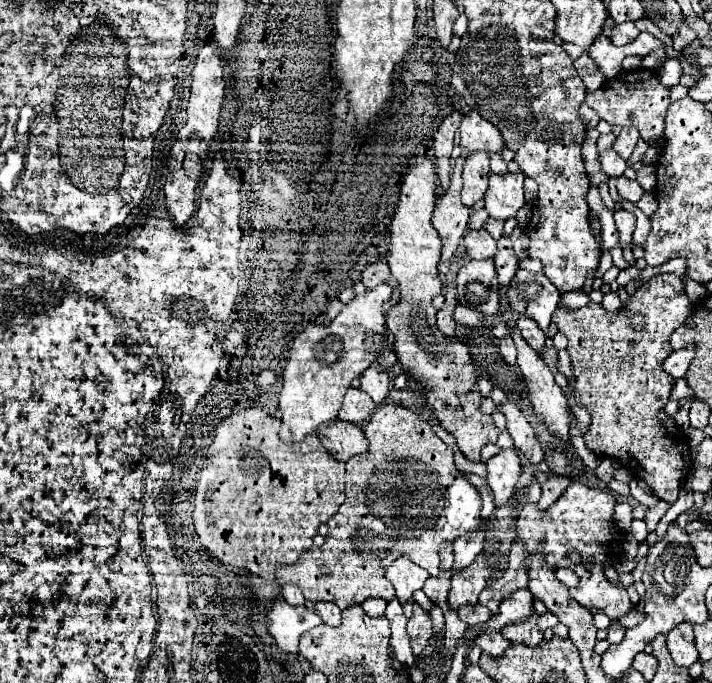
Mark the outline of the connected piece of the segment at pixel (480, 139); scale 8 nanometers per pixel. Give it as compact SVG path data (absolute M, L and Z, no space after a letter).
M475 110L463 116L459 134L461 134L459 142L461 148L469 152L501 152L505 148L501 132L487 120L483 120Z

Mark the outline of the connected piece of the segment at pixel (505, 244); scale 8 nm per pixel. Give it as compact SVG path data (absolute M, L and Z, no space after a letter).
M501 236L497 240L497 254L495 254L495 268L497 268L497 276L499 276L499 284L507 286L509 280L515 276L517 268L519 268L519 258L515 256L513 248L511 248L511 240L509 236Z

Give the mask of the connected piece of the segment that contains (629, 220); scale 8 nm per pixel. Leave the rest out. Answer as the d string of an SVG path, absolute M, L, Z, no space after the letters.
M615 210L615 226L617 226L617 232L619 232L621 248L629 246L633 230L635 230L635 216L627 210Z

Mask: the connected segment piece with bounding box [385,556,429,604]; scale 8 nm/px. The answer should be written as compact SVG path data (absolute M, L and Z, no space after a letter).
M401 556L385 570L385 578L395 586L399 602L405 604L415 590L423 588L425 580L429 578L429 572L411 562L407 556Z

